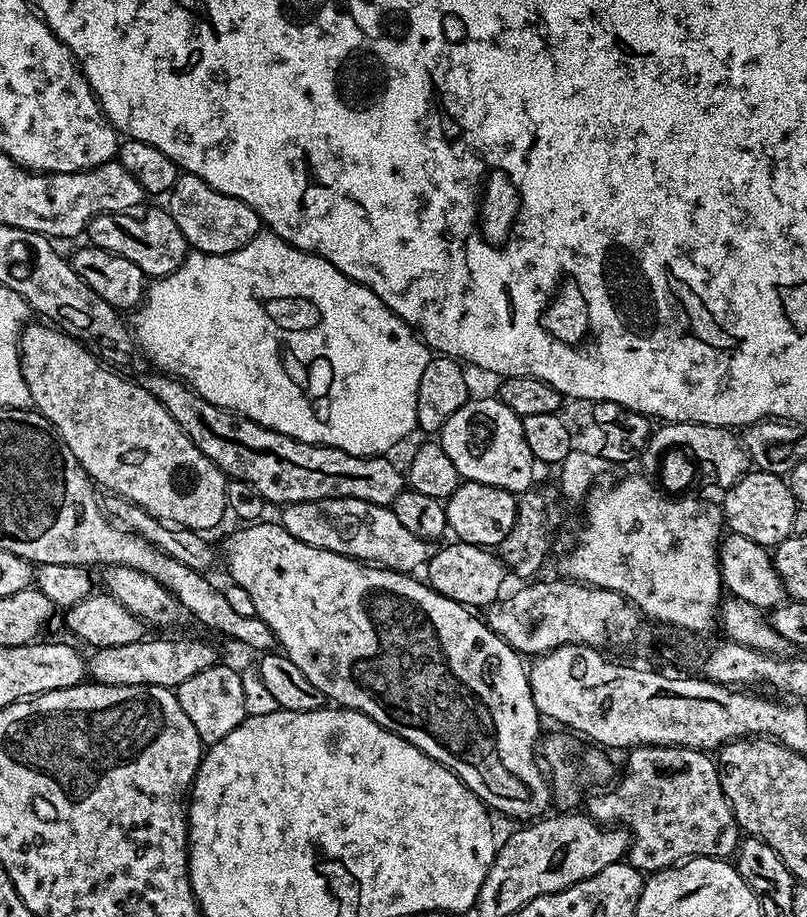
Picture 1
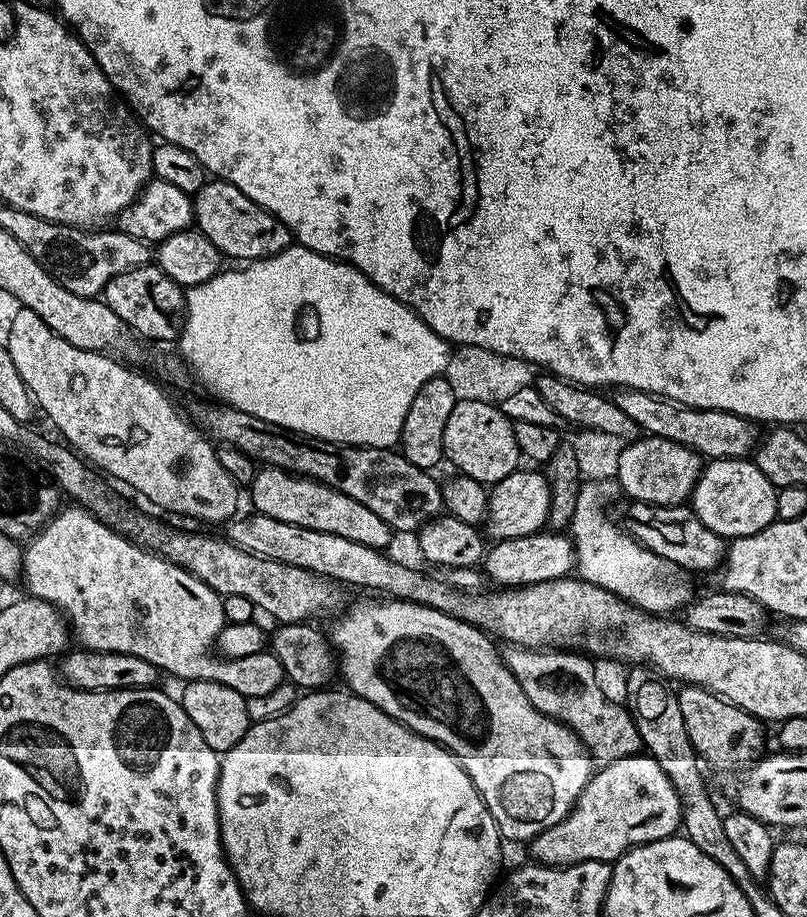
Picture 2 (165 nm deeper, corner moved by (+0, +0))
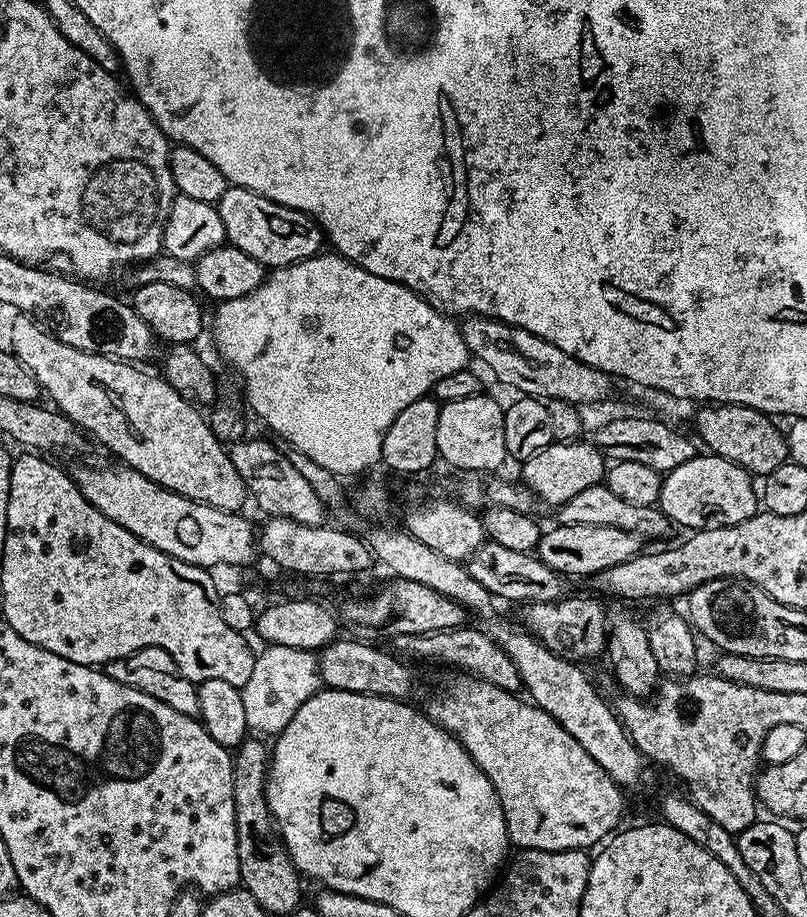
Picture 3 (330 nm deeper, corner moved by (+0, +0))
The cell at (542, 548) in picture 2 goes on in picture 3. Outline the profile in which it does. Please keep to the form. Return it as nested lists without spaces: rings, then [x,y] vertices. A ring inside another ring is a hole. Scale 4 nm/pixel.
[[[557,523],[541,535],[535,555],[550,566],[550,570],[560,573],[561,577],[585,576],[591,578],[602,570],[610,570],[610,566],[618,566],[618,562],[626,562],[637,555],[642,548],[641,537],[634,532],[618,530],[614,526],[582,526],[581,524]]]

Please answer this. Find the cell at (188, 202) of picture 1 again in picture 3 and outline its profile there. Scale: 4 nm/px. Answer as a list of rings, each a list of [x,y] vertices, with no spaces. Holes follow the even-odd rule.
[[[229,186],[226,194],[222,194],[215,206],[222,218],[225,241],[250,254],[250,258],[258,258],[258,262],[262,262],[269,269],[297,264],[300,260],[317,255],[323,249],[320,247],[325,247],[326,237],[311,216],[290,206],[270,202],[270,198],[262,198],[262,194]]]

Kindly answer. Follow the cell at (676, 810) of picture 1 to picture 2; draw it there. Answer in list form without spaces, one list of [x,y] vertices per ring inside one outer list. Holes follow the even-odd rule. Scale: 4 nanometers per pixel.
[[[508,646],[502,655],[504,665],[514,674],[518,686],[522,686],[522,694],[544,716],[567,726],[597,761],[611,762],[637,755],[642,745],[632,713],[623,703],[615,704],[600,689],[596,668],[587,660],[589,657],[575,656],[572,652],[575,651]]]

